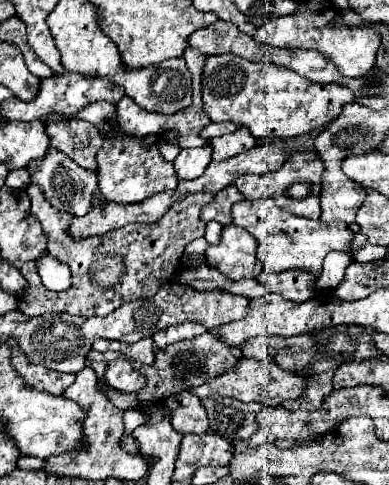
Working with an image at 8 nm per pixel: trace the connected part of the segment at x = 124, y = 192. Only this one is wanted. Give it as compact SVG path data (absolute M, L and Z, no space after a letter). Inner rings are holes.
M117 136L115 140L103 138L103 144L97 152L97 176L99 176L101 196L107 202L119 202L119 204L141 202L153 194L177 188L173 162L167 162L161 156L157 142L149 144L139 136Z

